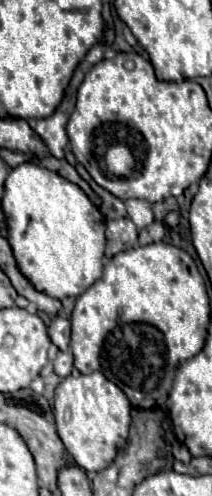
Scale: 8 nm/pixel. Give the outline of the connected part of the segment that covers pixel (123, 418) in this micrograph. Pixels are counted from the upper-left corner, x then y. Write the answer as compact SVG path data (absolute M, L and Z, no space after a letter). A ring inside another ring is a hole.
M101 372L81 374L77 378L67 376L55 388L55 420L57 434L65 444L77 466L87 472L99 472L113 462L117 452L127 442L131 424L131 404L121 388L109 382Z

